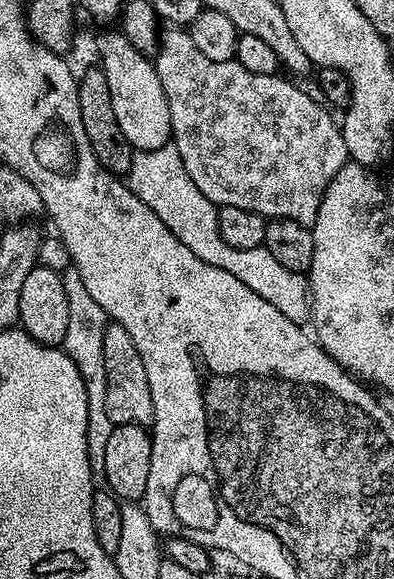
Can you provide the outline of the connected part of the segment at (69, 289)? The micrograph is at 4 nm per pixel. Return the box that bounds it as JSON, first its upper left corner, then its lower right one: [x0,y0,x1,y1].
[61,267,114,465]

